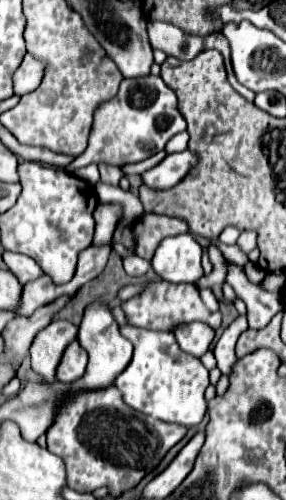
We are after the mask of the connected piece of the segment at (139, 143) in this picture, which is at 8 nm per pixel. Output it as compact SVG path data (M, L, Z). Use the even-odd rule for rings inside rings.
M143 75L137 79L123 79L115 99L109 99L97 107L89 145L71 165L113 163L121 167L127 163L137 163L161 151L165 143L181 131L185 131L185 119L177 109L177 97L161 77Z

